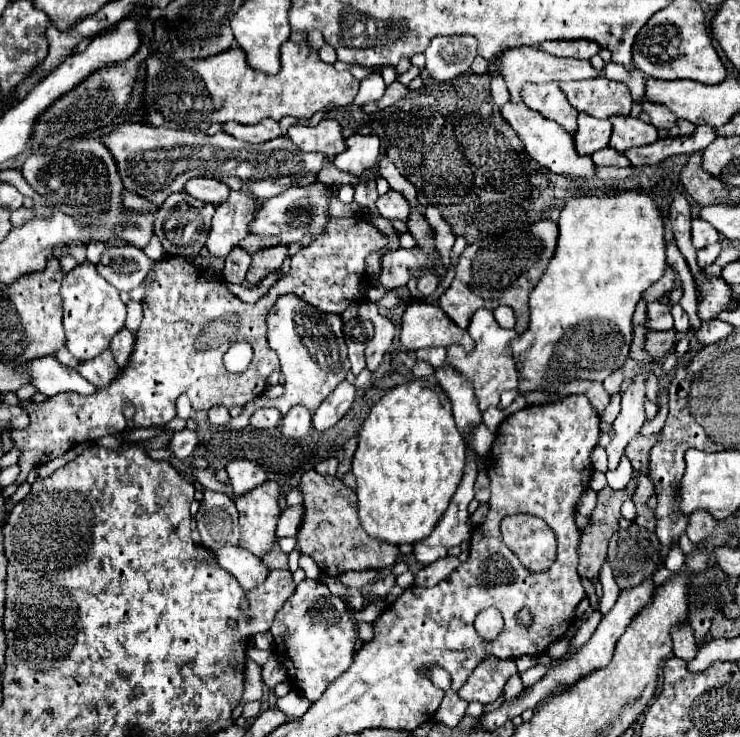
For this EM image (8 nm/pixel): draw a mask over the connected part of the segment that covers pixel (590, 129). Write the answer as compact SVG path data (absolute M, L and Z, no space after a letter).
M586 114L578 116L578 130L574 132L574 146L578 154L590 156L592 152L606 148L610 140L610 122L608 120L598 120Z

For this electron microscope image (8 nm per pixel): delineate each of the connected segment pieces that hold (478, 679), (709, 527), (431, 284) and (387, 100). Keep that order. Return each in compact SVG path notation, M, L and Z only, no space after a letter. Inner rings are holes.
M486 658L468 678L468 682L458 690L458 696L466 702L482 702L490 704L494 702L502 690L506 680L516 672L514 660L498 660L498 658Z
M696 510L690 514L690 524L688 524L686 534L692 540L692 544L700 546L714 536L714 528L716 528L716 520L708 512Z
M426 270L426 274L422 274L418 280L418 292L422 296L430 296L436 288L438 288L438 276L432 274L430 270Z
M400 82L390 84L390 86L386 88L386 92L384 92L384 96L376 102L378 110L384 110L386 106L392 106L392 104L398 102L406 92L408 92L408 86L404 86L404 84L400 84Z

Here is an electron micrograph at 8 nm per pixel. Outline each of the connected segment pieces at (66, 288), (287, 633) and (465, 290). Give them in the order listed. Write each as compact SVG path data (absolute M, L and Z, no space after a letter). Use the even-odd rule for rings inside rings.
M84 262L64 274L60 294L64 302L66 348L70 354L78 360L90 360L104 352L110 346L110 338L124 328L126 320L126 304L120 300L118 290L114 290L114 286L96 272L92 262Z
M306 578L296 586L296 592L278 610L270 632L274 636L272 654L286 666L294 688L300 690L310 702L316 702L352 664L356 622L352 620L346 604L332 596L320 580Z
M538 220L534 222L524 236L514 238L498 238L498 240L480 240L468 244L456 264L456 276L450 288L440 296L440 308L462 328L468 328L472 314L478 308L496 310L506 304L516 314L516 332L522 334L528 326L528 296L530 290L538 284L544 274L550 258L554 256L558 240L558 224L554 220Z

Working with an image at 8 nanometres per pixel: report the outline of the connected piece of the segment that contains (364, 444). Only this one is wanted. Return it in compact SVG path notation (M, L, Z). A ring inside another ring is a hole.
M412 380L388 390L370 410L358 434L358 448L352 462L358 494L358 516L362 528L390 544L414 544L434 530L456 492L466 464L466 446L452 418L452 404L444 390L424 380Z

